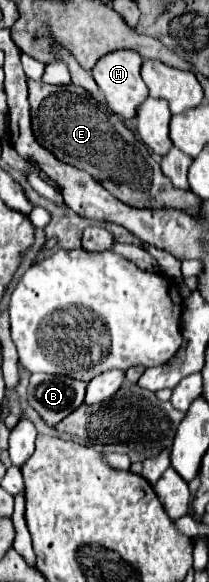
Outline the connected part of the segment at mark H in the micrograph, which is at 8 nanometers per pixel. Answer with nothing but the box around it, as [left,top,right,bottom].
[91,50,149,118]

